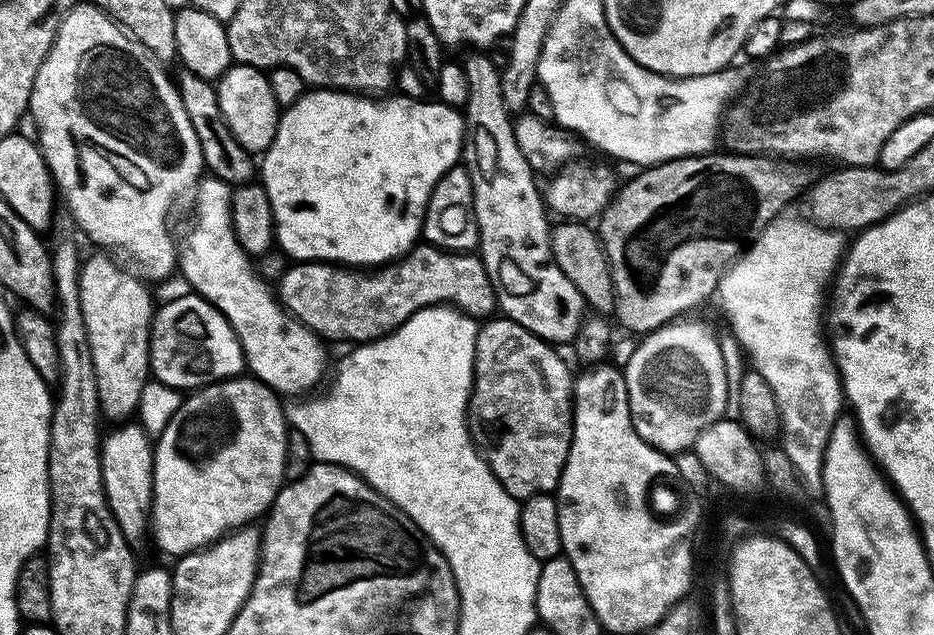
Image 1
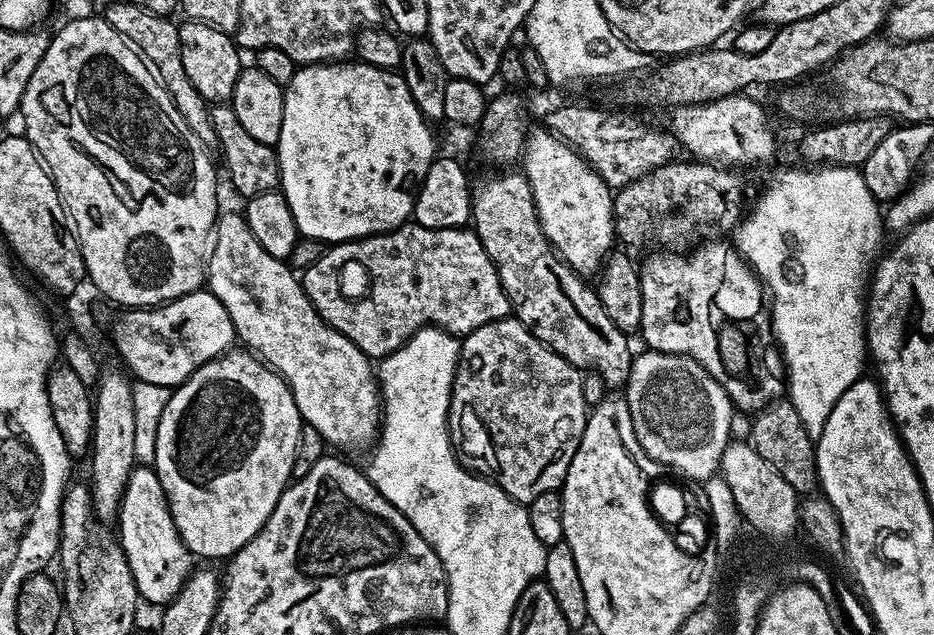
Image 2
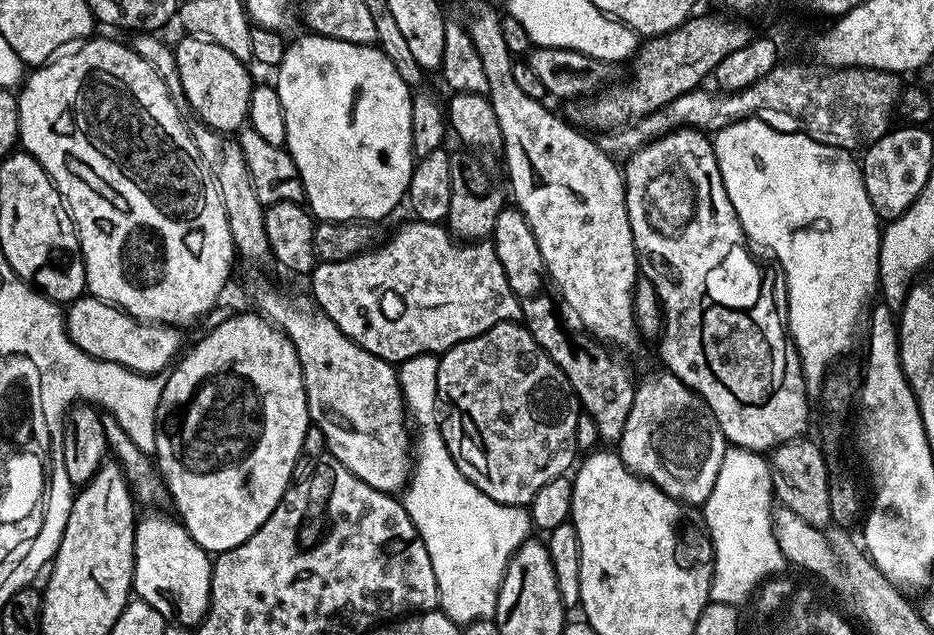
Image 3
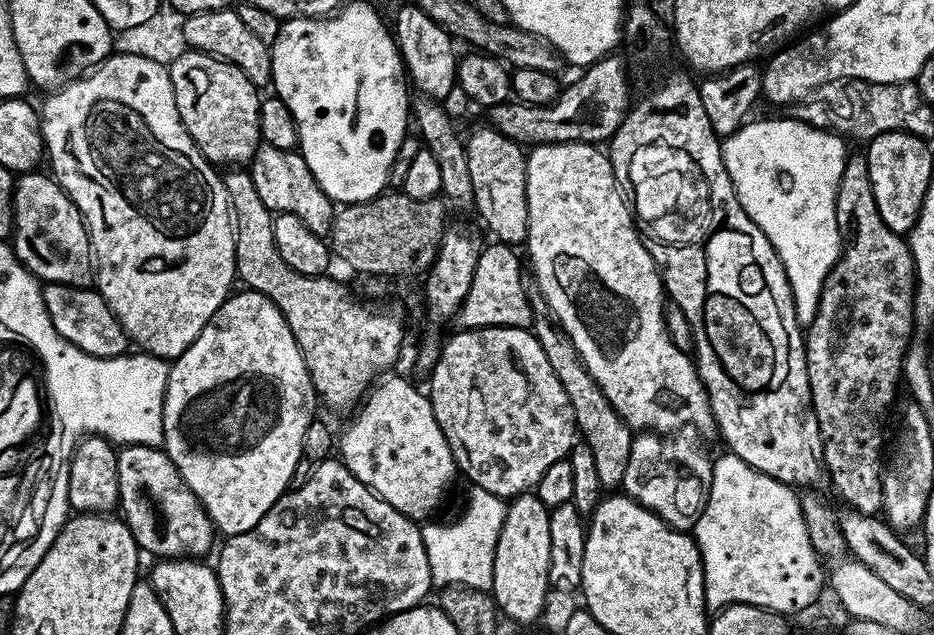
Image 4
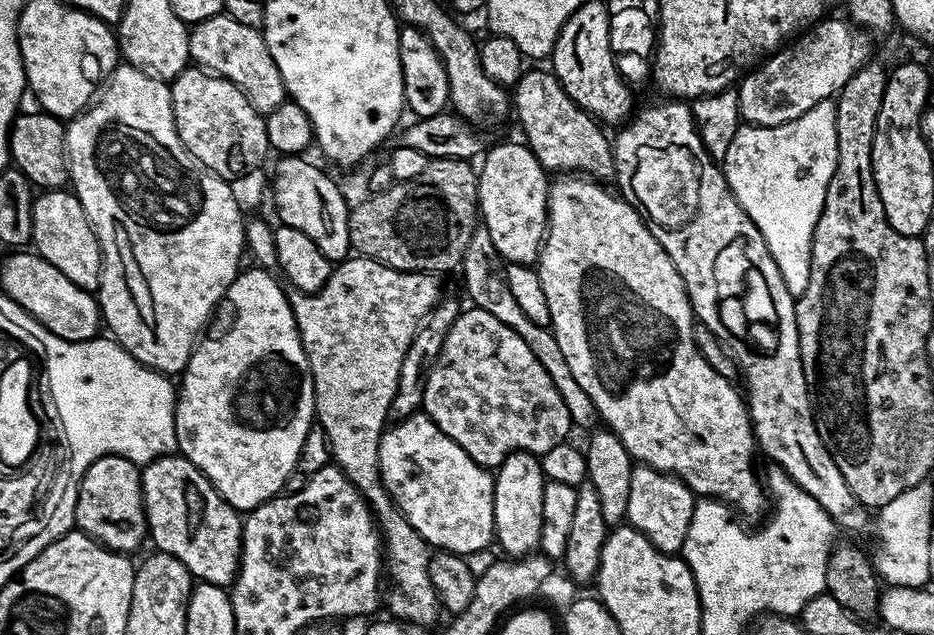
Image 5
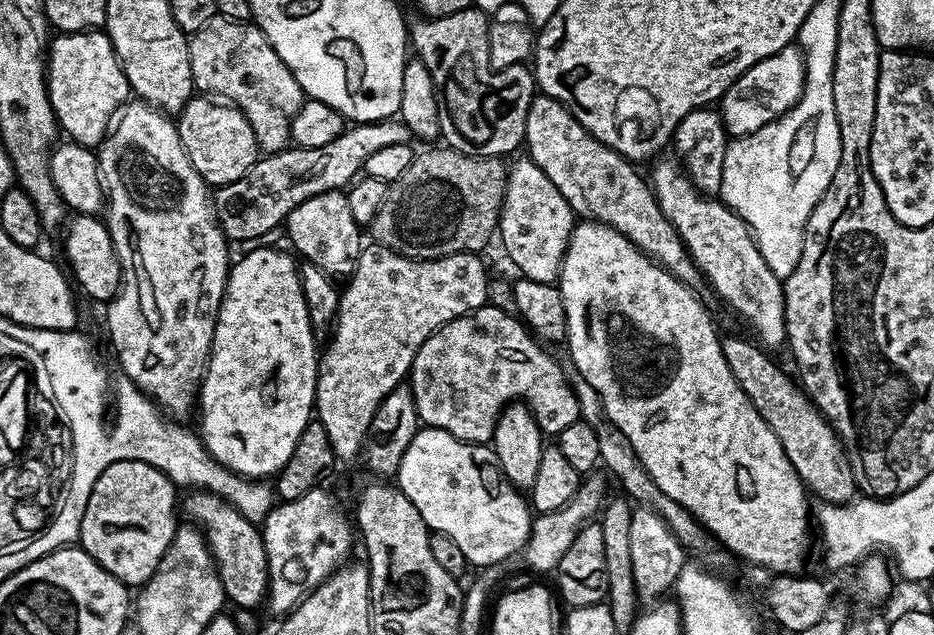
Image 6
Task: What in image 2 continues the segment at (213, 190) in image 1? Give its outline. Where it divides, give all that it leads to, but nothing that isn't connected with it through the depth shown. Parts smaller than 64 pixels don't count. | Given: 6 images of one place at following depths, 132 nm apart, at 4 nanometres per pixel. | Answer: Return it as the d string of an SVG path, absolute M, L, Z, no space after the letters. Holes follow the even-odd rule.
M239 211L228 212L225 216L223 213L217 219L214 243L206 260L206 288L220 299L221 306L228 311L239 343L241 340L245 349L255 350L260 359L287 382L294 394L301 421L314 426L314 430L322 434L325 445L349 448L352 452L359 448L368 450L375 445L382 423L382 401L373 361L364 355L361 348L354 346L350 338L334 330L316 313L310 298L304 293L301 277L285 261L262 250L262 242L254 238Z

